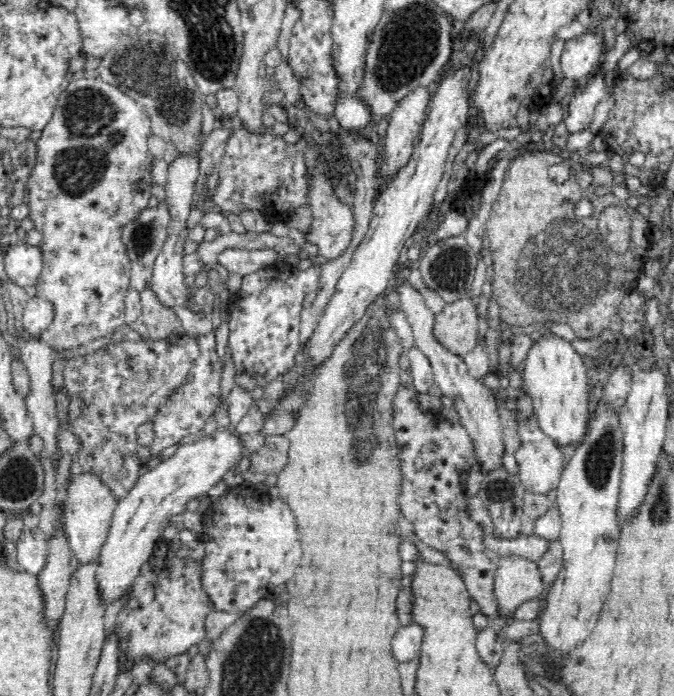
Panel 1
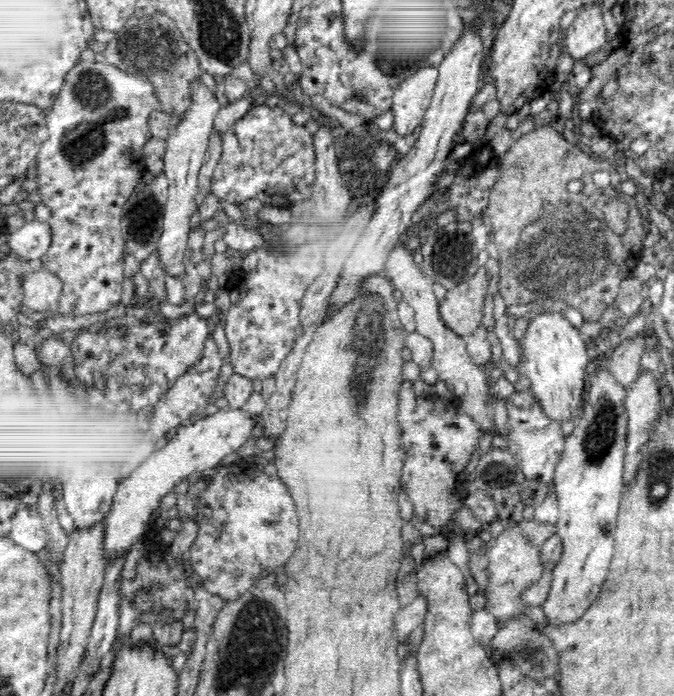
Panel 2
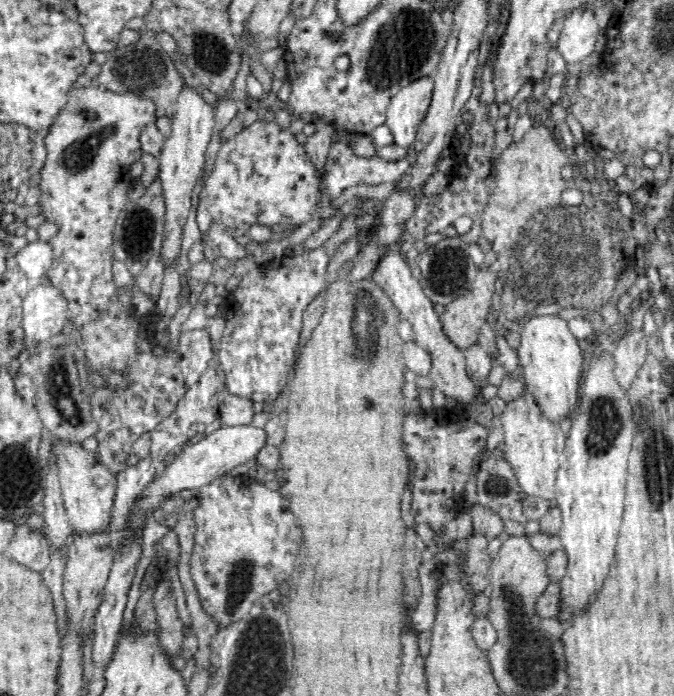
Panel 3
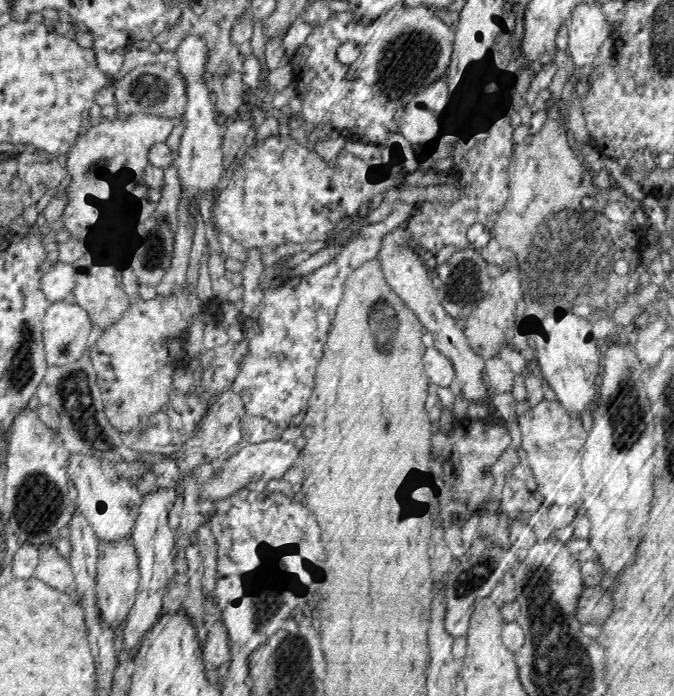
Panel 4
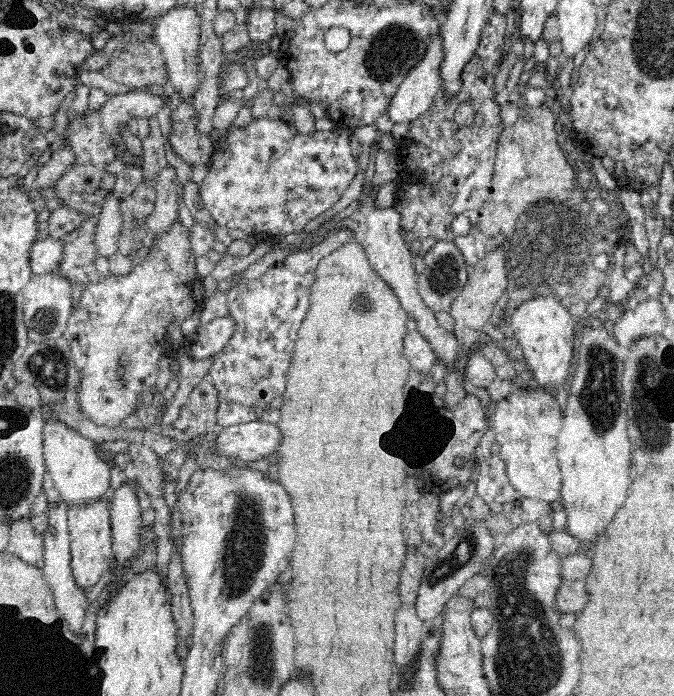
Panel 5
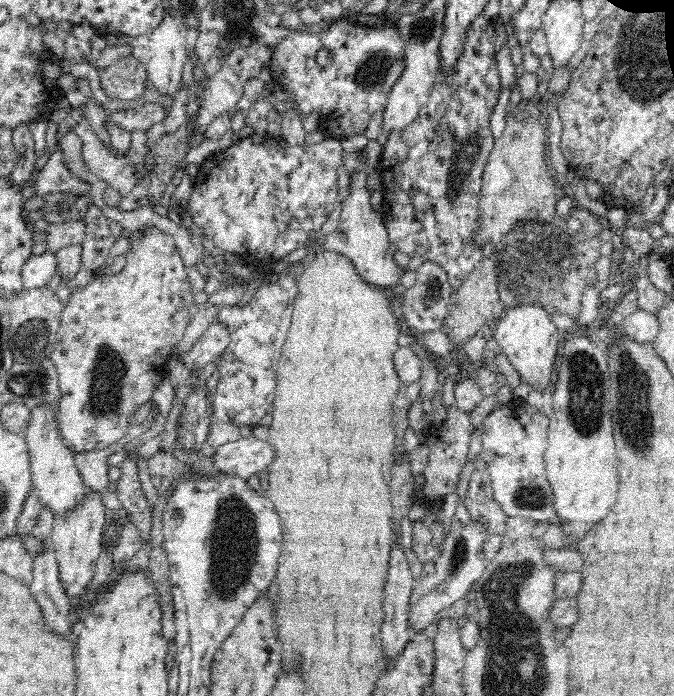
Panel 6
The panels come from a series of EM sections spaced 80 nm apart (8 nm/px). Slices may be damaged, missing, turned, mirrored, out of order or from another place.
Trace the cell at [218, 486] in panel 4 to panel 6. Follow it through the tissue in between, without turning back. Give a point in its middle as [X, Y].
[242, 459]

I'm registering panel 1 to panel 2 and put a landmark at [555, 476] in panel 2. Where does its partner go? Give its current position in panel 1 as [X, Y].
[556, 489]

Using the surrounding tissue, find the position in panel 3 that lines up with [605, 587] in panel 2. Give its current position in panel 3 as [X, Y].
[608, 599]

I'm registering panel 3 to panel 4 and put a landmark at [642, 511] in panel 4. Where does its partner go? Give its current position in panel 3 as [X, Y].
[616, 507]

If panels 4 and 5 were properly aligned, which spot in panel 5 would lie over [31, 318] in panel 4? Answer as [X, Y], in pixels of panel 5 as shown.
[12, 293]

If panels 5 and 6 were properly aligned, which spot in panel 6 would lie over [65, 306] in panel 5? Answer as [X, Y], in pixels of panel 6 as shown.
[53, 324]

